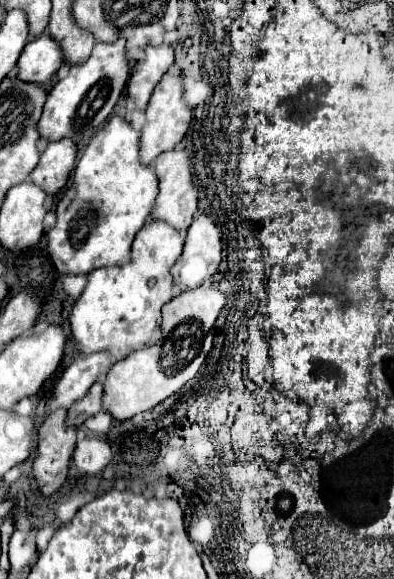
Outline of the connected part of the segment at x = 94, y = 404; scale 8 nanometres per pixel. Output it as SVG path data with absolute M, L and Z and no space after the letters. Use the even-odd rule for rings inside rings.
M95 383L87 395L83 399L79 399L67 413L67 425L71 427L79 427L83 425L89 417L93 417L95 413L99 413L103 409L101 405L101 399L103 399L103 385Z

